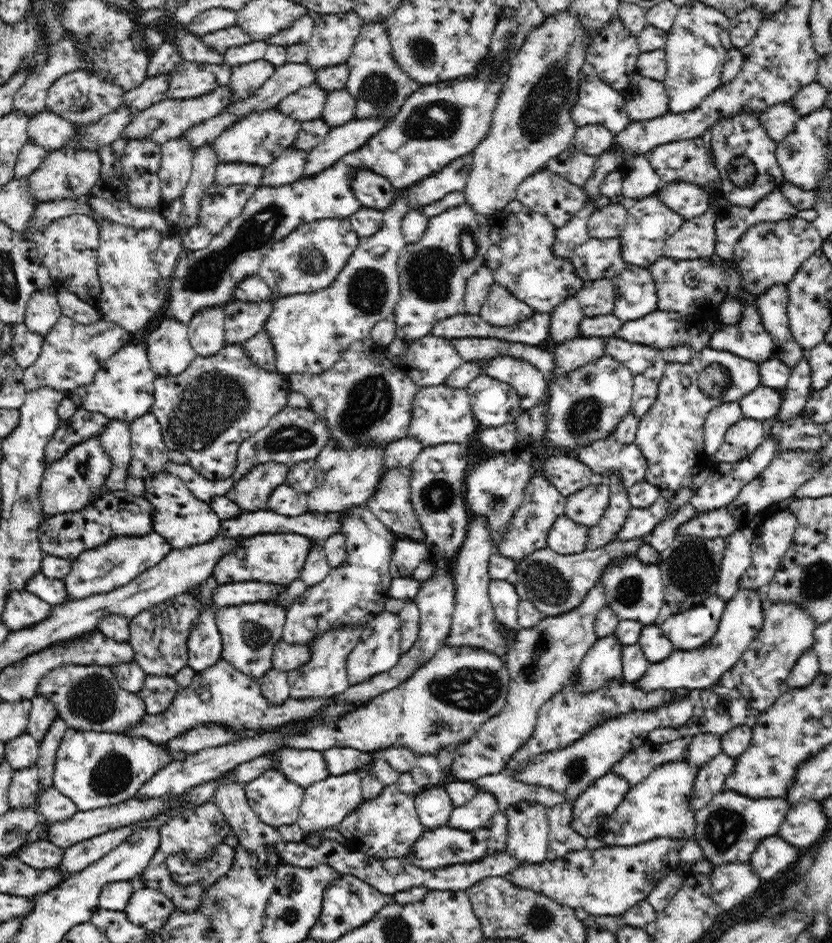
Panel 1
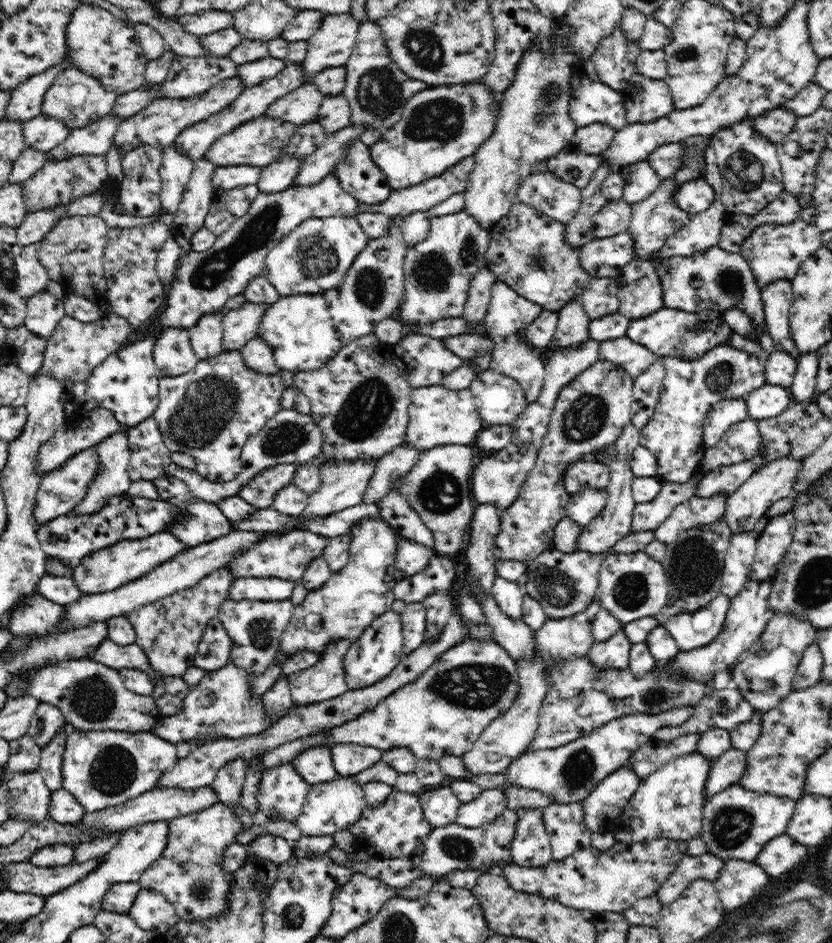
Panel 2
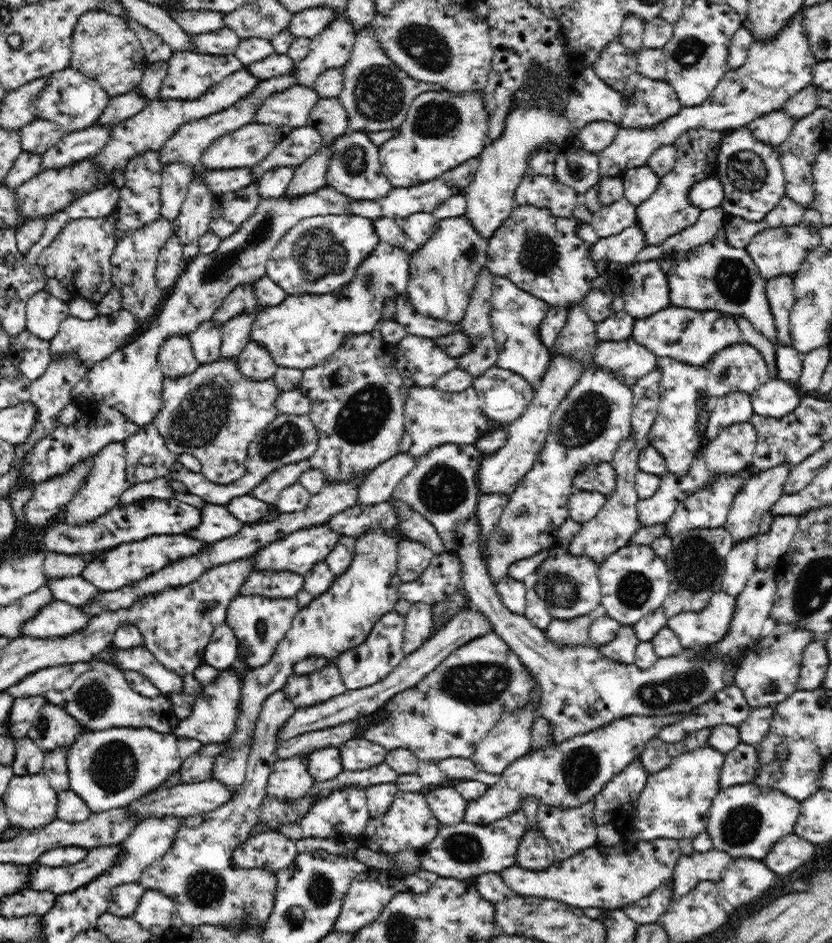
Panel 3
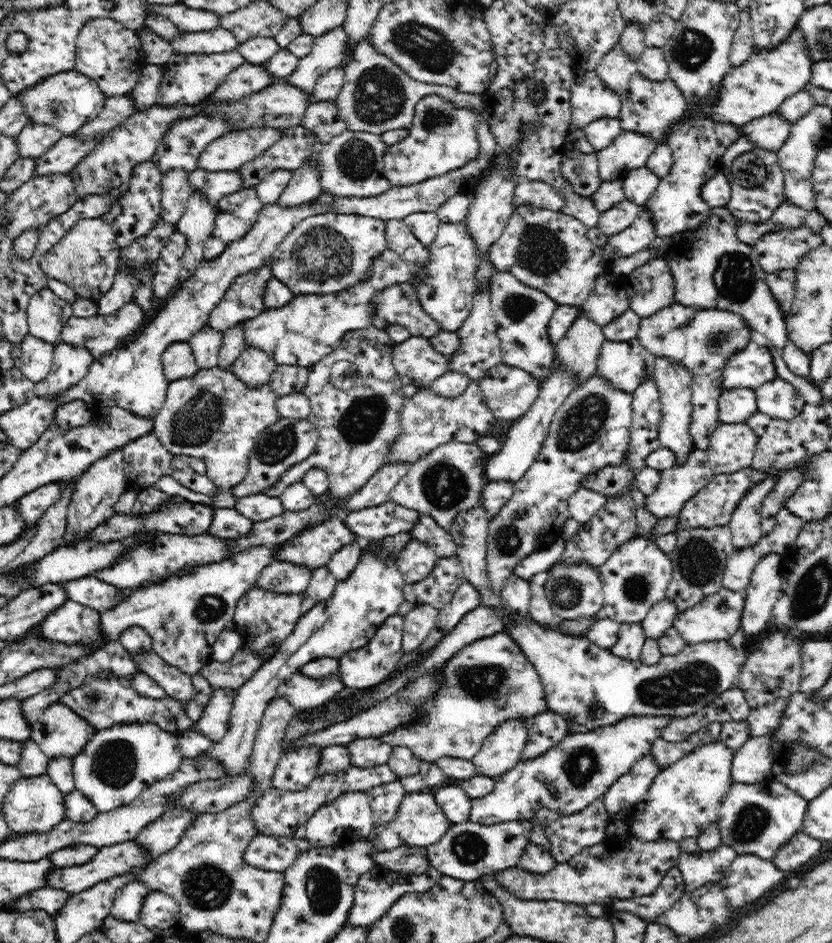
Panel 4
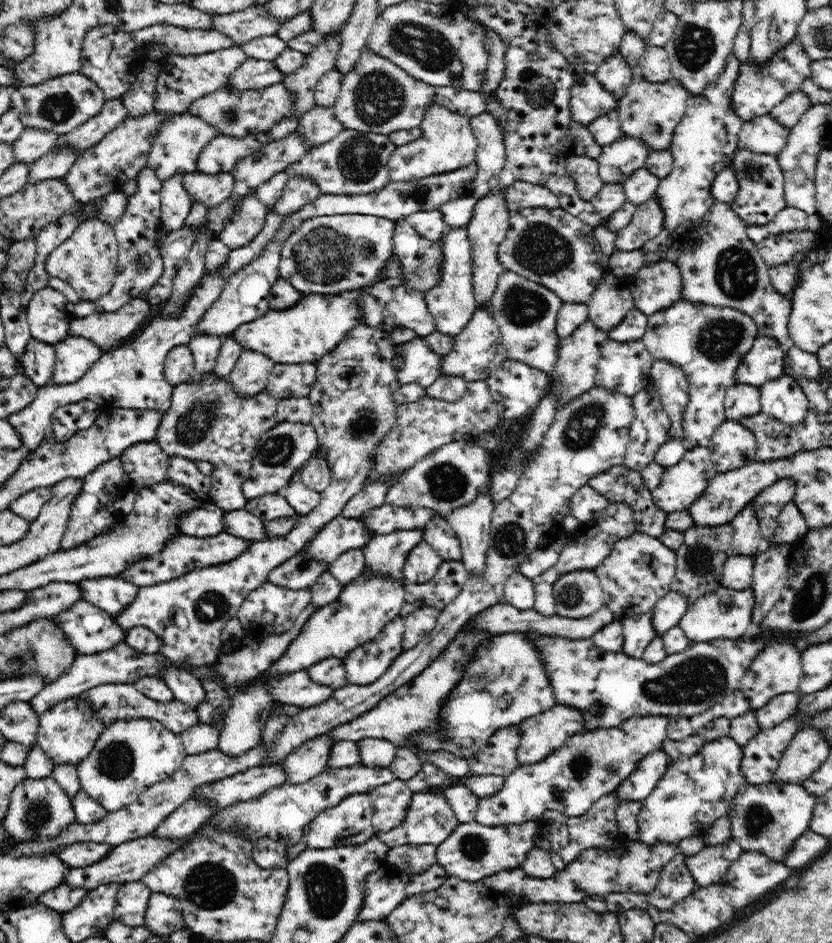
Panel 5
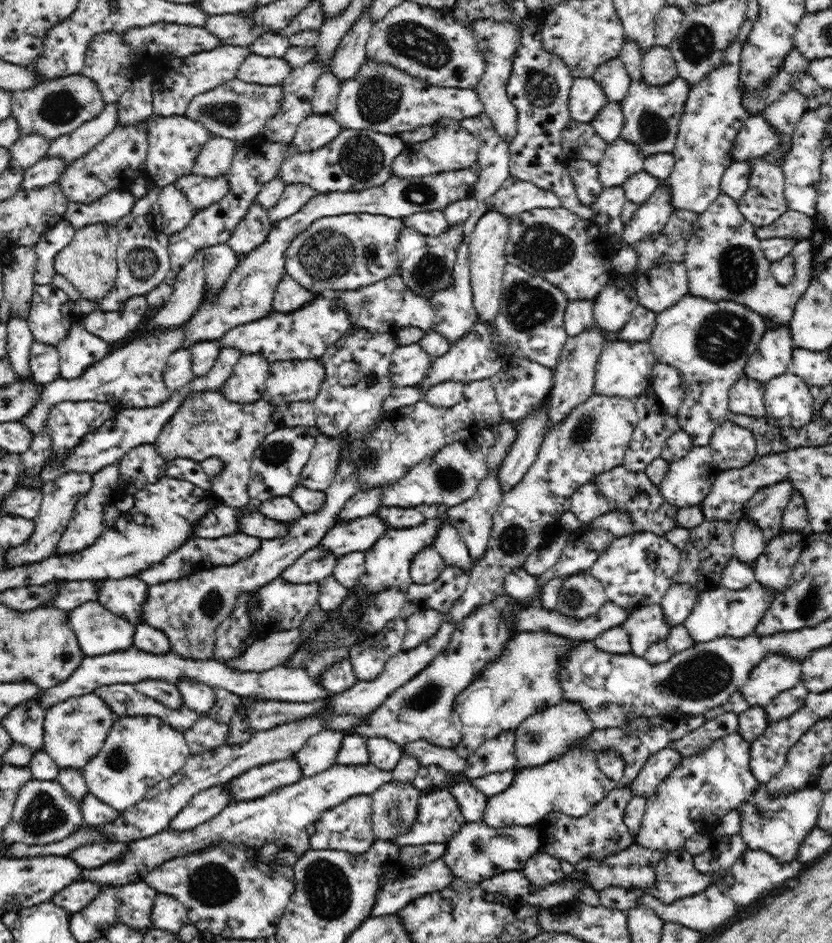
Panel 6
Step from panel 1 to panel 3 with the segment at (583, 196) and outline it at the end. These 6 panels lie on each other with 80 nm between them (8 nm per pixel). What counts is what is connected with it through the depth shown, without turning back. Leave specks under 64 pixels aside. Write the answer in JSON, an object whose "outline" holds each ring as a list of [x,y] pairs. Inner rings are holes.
{"outline":[[[526,176],[515,193],[519,204],[534,205],[550,211],[552,216],[573,218],[576,205],[582,201],[576,190],[551,176]]]}

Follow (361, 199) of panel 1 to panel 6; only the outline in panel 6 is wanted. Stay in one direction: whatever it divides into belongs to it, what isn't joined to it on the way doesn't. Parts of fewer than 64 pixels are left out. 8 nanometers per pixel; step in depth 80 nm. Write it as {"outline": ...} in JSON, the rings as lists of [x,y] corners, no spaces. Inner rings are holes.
{"outline":[[[342,129],[340,134],[326,146],[310,152],[296,153],[284,159],[277,176],[286,185],[308,185],[316,193],[362,192],[386,184],[392,177],[392,162],[404,147],[405,144],[395,135]]]}

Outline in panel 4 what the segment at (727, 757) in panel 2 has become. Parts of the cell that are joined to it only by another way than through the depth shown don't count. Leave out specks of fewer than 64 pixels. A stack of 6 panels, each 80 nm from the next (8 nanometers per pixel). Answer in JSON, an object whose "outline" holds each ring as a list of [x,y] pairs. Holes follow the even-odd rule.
{"outline":[[[770,735],[750,737],[732,752],[730,777],[732,782],[754,784],[762,782],[772,772],[772,738]]]}

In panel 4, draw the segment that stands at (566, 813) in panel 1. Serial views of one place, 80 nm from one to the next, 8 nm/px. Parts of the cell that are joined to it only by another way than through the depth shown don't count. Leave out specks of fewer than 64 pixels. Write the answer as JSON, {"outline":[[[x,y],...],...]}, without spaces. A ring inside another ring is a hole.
{"outline":[[[602,798],[594,800],[586,808],[574,814],[561,814],[556,810],[540,807],[535,812],[536,820],[539,820],[540,826],[544,829],[546,838],[548,838],[551,853],[556,863],[566,863],[572,859],[572,856],[578,854],[583,848],[600,845],[606,842],[606,825],[611,821],[608,813],[604,809]]]}

